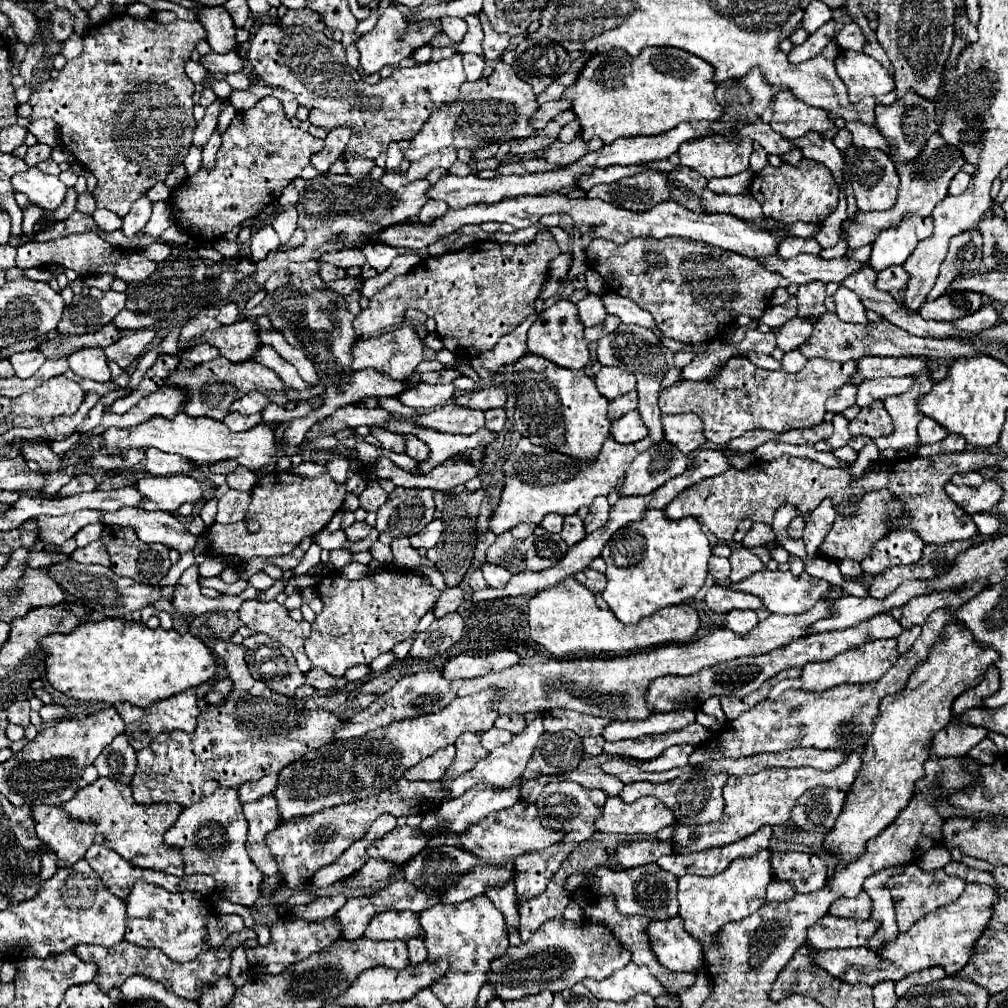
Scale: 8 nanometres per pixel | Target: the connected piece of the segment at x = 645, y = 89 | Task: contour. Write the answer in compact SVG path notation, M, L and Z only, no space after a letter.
M645 48L639 56L629 56L623 50L593 54L581 68L575 84L563 92L563 100L571 102L571 110L581 124L583 142L601 138L605 144L613 144L621 136L655 136L681 122L715 122L723 116L723 108L715 100L713 68L709 68L709 64L701 58L677 48Z

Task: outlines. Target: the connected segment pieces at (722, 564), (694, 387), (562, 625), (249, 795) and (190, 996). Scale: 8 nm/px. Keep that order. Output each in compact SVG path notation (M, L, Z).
M711 556L709 558L709 574L715 580L729 578L729 560L727 558L719 558L719 556Z
M733 356L721 370L721 374L713 382L675 382L671 388L661 390L659 408L663 414L679 414L679 412L695 412L703 420L703 434L709 442L725 446L731 440L739 438L749 430L773 430L773 432L787 432L793 428L813 428L823 422L823 406L829 396L837 392L847 380L855 374L855 362L835 362L827 358L811 358L807 364L795 372L787 374L783 370L763 370L755 368L747 358Z
M573 576L561 580L549 590L535 594L529 600L529 628L535 644L543 646L557 658L573 658L583 654L609 654L621 656L635 650L647 650L663 642L691 642L699 630L699 616L689 604L667 606L655 610L651 616L643 616L637 624L625 626L609 610L595 606L595 594L579 584Z
M265 776L263 780L251 782L251 784L243 784L239 788L239 800L243 800L243 804L259 800L267 794L271 794L277 788L277 776Z
M245 928L237 934L231 934L225 944L219 950L205 950L201 952L195 960L191 962L183 962L183 964L175 964L173 960L167 960L167 956L163 956L163 952L155 952L153 948L135 948L133 944L129 944L127 940L119 942L115 948L99 948L99 946L79 946L73 948L73 952L85 960L85 962L93 962L97 964L97 976L95 976L95 984L107 994L113 988L121 988L123 980L127 980L133 974L143 974L151 980L161 982L167 990L171 990L173 994L185 998L185 1000L199 1000L201 998L201 988L203 986L215 986L215 982L223 976L229 974L231 968L231 952L239 946L245 946L249 940L255 940L255 932Z

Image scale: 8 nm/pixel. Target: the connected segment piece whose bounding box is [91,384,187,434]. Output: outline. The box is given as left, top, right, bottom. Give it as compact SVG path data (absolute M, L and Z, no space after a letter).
M165 384L163 388L153 392L151 396L143 398L127 414L121 414L121 416L113 414L113 412L109 412L109 406L105 406L103 422L97 428L93 428L91 434L103 434L111 426L117 426L117 428L137 426L141 422L147 422L147 420L155 418L155 416L163 416L167 420L173 420L179 412L183 412L185 400L187 400L185 390L181 390L175 384Z

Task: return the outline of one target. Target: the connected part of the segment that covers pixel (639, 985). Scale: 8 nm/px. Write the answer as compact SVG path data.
M629 962L619 972L611 974L605 980L583 980L589 992L599 1000L613 1000L613 1002L627 1002L631 996L639 992L647 992L651 996L663 996L661 984L649 972L647 966L639 966Z

